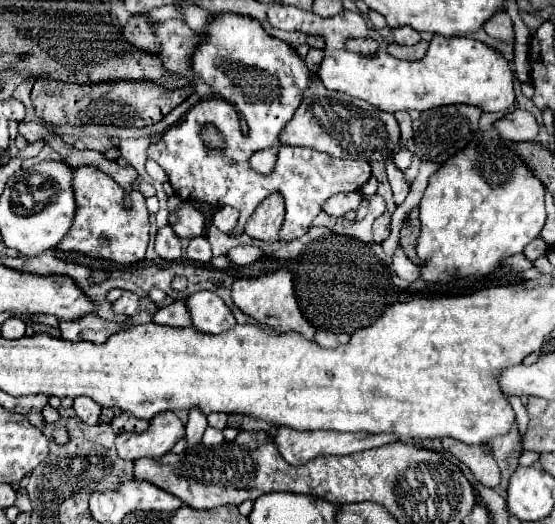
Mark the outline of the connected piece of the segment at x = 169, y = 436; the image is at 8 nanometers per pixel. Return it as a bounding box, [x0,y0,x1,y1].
[116,413,184,461]

